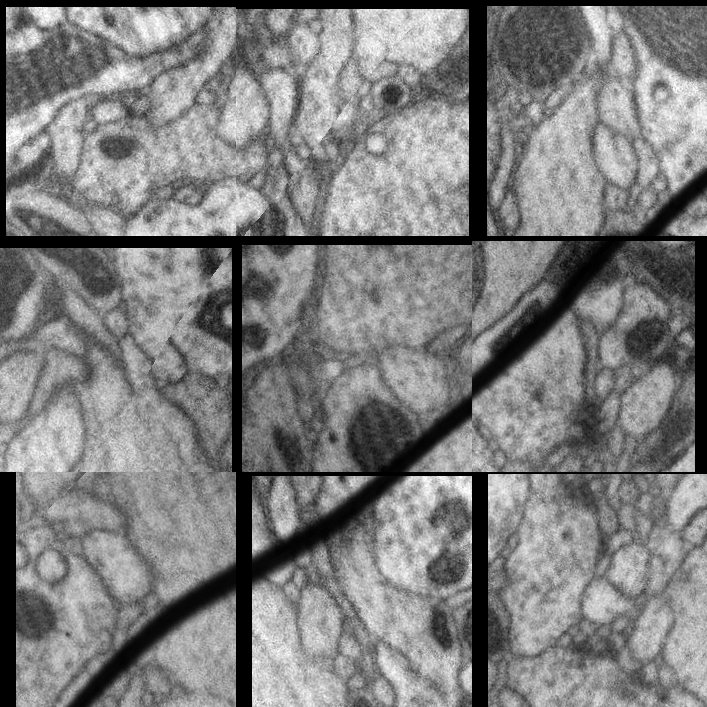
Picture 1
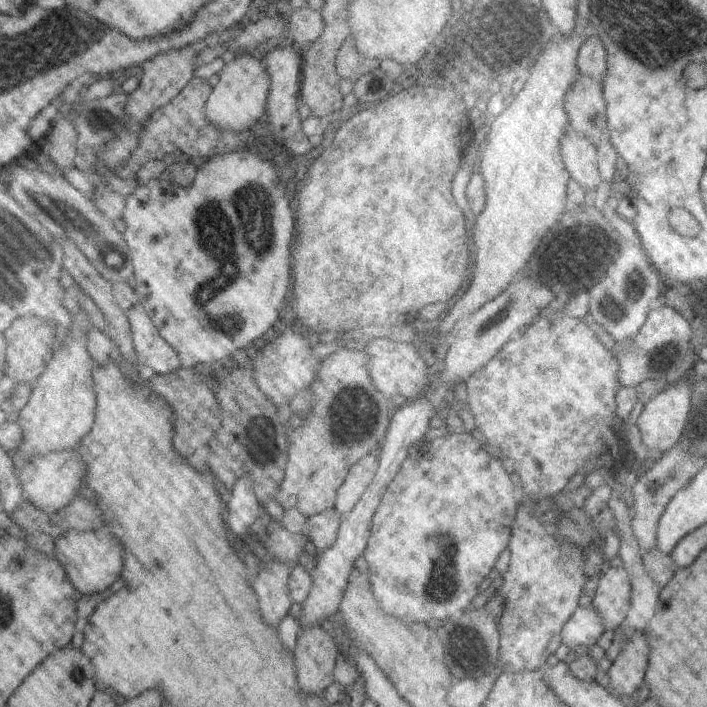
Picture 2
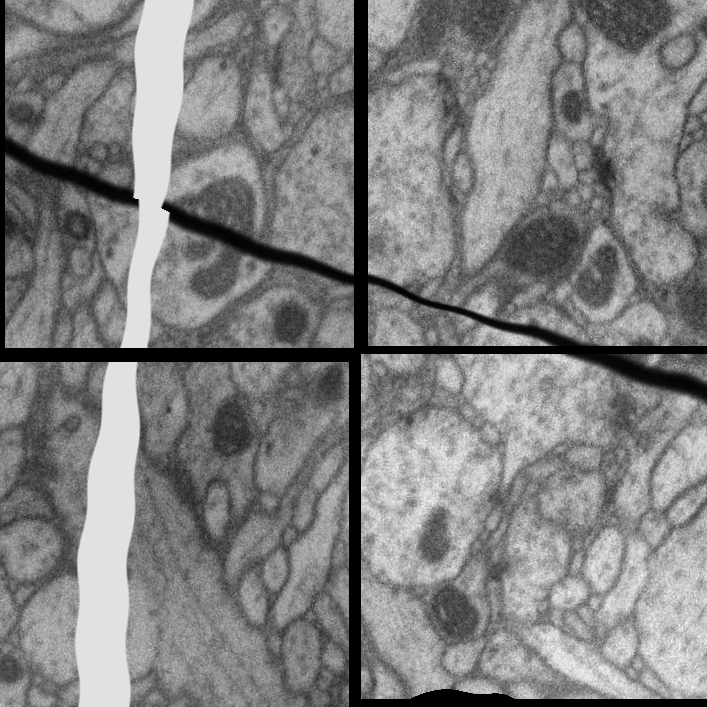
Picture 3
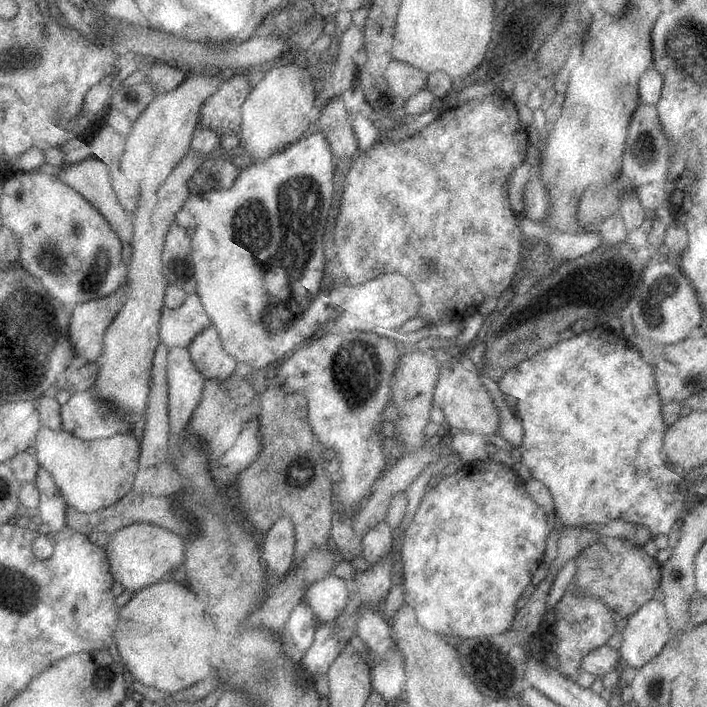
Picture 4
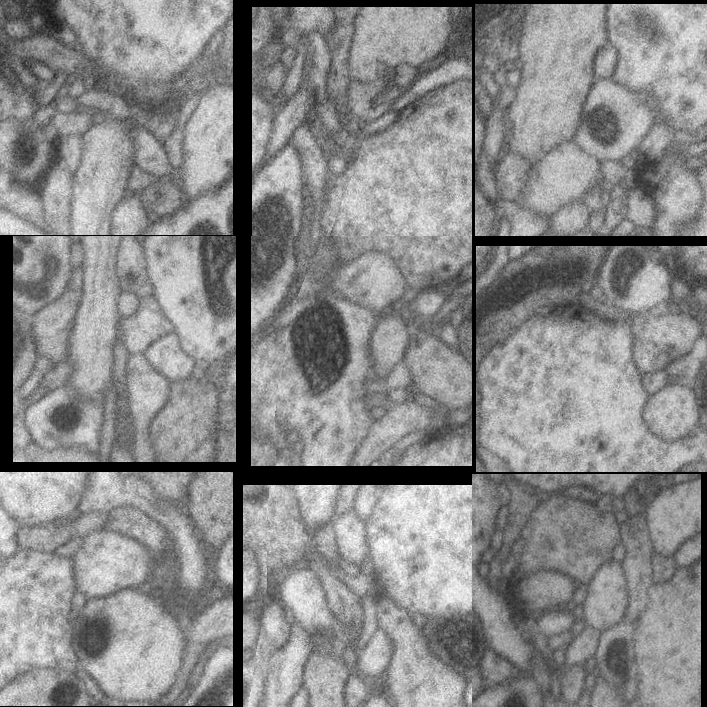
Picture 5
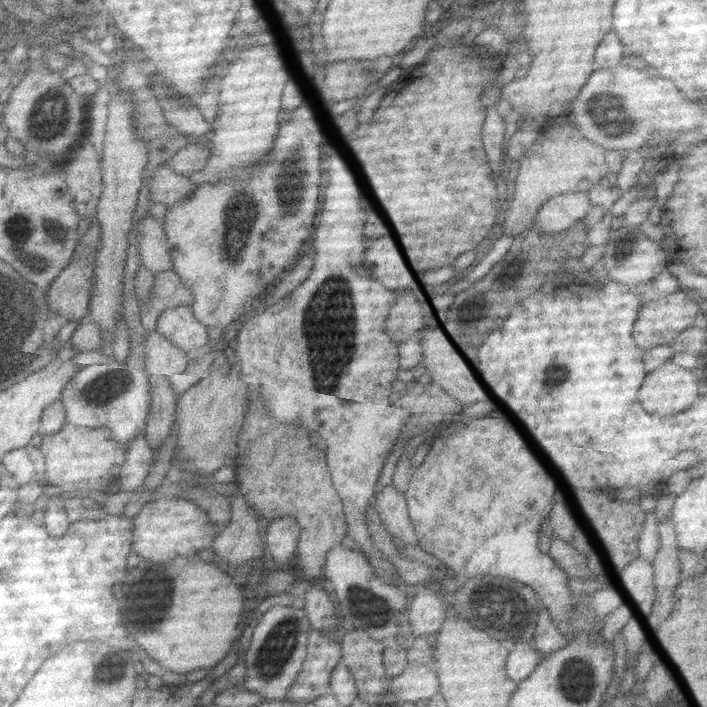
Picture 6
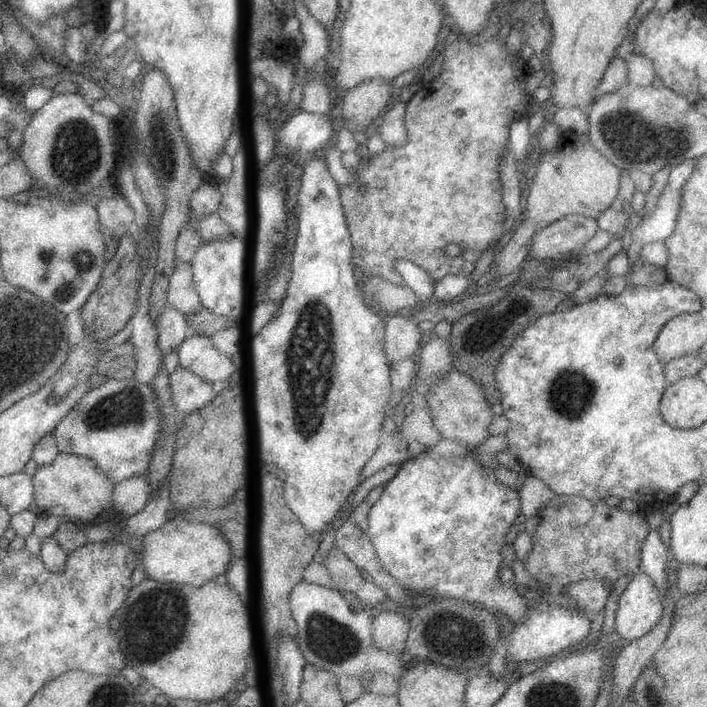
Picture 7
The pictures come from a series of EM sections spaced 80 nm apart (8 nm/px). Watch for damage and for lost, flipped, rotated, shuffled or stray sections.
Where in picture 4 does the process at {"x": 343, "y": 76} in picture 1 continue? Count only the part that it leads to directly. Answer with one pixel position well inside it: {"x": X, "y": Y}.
{"x": 404, "y": 80}

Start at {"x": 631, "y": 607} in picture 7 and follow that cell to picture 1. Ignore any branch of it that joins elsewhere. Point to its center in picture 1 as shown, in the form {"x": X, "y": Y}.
{"x": 629, "y": 570}

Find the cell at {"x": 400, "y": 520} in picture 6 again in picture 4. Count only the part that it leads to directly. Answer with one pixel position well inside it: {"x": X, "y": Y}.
{"x": 377, "y": 544}

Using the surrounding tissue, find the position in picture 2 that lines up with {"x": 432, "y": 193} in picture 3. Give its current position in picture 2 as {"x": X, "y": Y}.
{"x": 449, "y": 209}

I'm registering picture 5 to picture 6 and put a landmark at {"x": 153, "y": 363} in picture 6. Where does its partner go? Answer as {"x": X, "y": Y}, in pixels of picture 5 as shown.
{"x": 140, "y": 392}

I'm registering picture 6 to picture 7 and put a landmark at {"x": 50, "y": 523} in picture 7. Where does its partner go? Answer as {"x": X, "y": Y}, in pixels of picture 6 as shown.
{"x": 55, "y": 498}

